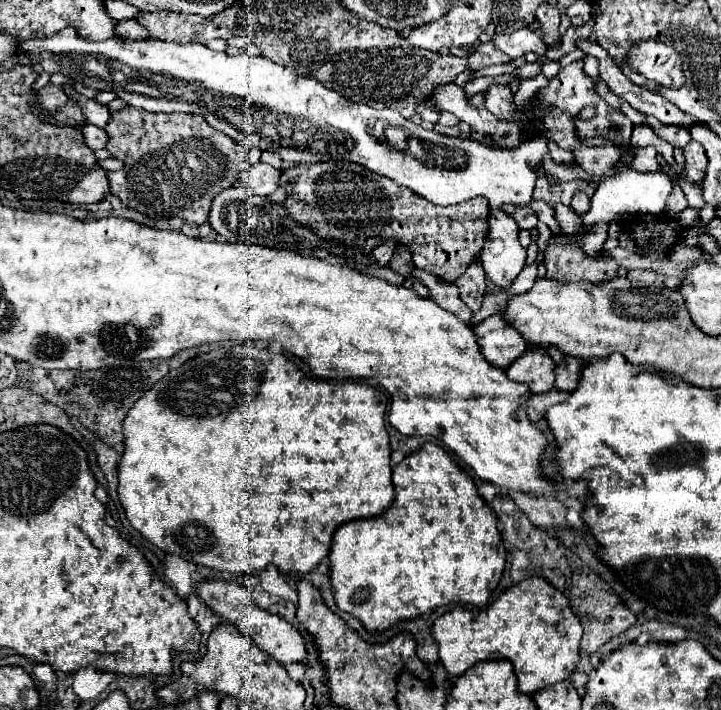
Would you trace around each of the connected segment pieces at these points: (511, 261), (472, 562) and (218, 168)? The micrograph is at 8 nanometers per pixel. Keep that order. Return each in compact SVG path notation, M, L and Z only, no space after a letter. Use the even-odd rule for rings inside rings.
M492 211L488 223L490 233L484 243L480 261L486 277L494 285L508 289L526 261L526 249L518 243L520 229L516 221L504 211Z
M426 443L392 469L392 483L396 497L388 511L378 517L344 523L332 537L328 559L338 609L360 619L368 633L380 633L398 621L420 617L448 603L486 605L504 571L506 549L496 529L496 515L478 495L472 477L442 447Z
M134 107L112 113L110 123L106 125L110 137L106 149L120 161L126 163L122 171L108 173L112 195L118 195L124 205L136 209L148 217L180 217L188 223L202 225L208 219L212 199L222 191L232 187L238 181L238 175L254 165L254 149L244 149L240 143L232 141L224 133L214 131L202 115L192 113L150 113Z

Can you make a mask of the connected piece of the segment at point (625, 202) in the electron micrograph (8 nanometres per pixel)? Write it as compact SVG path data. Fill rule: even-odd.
M634 169L620 171L616 177L604 179L598 185L598 189L592 197L592 207L584 215L584 223L594 225L598 221L606 221L606 223L618 221L618 217L622 217L622 213L626 213L626 215L630 215L630 213L662 215L670 193L672 193L672 181L668 179L668 175L664 171L658 171L658 173L638 173Z

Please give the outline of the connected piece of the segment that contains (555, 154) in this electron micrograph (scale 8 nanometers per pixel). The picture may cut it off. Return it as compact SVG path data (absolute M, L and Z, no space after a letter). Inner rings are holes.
M550 141L550 157L556 161L556 163L572 163L572 153L570 151L564 151L562 147L558 147L554 141Z

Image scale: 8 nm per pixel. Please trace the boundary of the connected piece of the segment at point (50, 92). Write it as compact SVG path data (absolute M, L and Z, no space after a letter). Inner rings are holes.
M52 83L42 87L38 91L38 95L40 95L40 105L44 109L58 109L68 101L68 95L64 93L64 89L58 85L52 85Z

